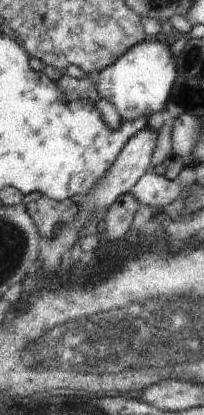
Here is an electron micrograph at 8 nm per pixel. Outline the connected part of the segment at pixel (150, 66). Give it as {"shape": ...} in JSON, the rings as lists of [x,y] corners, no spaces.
{"shape":[[[148,37],[129,48],[117,62],[105,67],[99,73],[95,88],[101,99],[105,98],[115,106],[121,120],[147,120],[153,112],[165,110],[165,102],[169,100],[175,76],[175,56],[169,48],[169,41],[152,40]]]}

